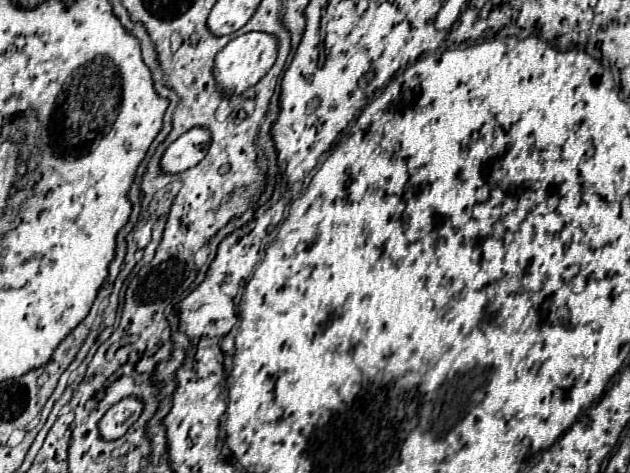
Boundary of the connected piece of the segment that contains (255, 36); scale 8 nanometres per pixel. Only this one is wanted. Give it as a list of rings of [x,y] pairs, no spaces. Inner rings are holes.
[[[249,32],[243,36],[233,38],[217,56],[213,66],[213,76],[217,82],[217,88],[225,96],[237,96],[243,94],[247,88],[255,86],[273,66],[277,58],[277,40],[271,34],[265,32]]]

